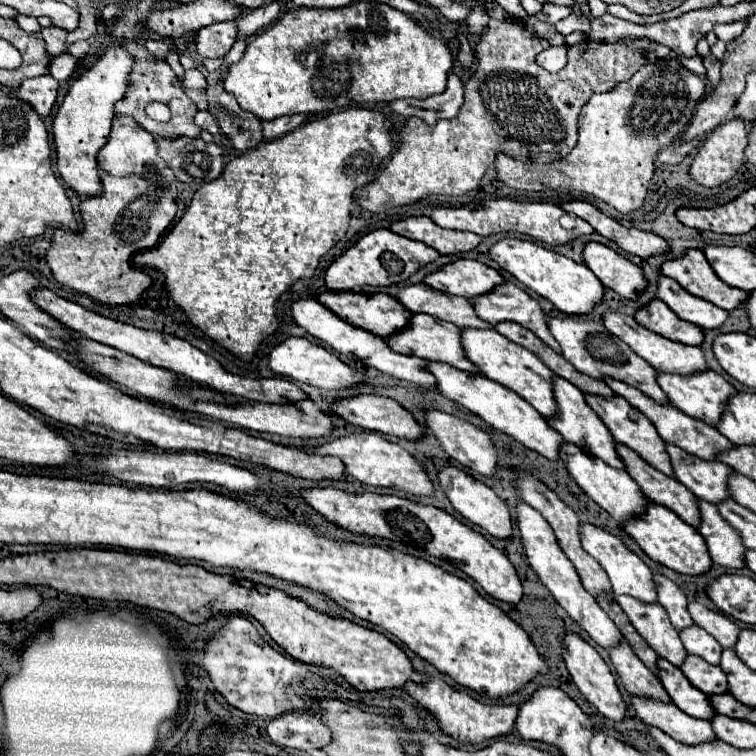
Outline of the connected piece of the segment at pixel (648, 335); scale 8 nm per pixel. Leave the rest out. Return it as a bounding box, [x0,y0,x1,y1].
[604,311,708,375]

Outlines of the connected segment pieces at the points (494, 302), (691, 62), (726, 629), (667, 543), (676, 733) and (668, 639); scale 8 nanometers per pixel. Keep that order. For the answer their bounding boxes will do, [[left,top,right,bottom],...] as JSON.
[[474,283,560,353],[678,55,706,76],[688,603,740,649],[624,503,712,575],[632,697,718,745],[616,595,688,667]]

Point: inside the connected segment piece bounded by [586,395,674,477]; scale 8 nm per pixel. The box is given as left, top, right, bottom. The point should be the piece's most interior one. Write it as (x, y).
(628, 425)

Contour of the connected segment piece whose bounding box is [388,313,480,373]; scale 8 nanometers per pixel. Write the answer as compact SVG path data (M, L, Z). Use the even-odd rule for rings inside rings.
M412 315L412 321L406 329L402 329L400 333L392 335L388 339L390 347L402 355L416 355L420 359L426 359L426 361L440 361L440 363L448 363L460 371L474 371L474 373L480 373L476 369L476 365L472 365L472 361L468 361L466 353L464 353L464 347L462 347L462 341L460 341L460 333L462 329L458 325L452 325L452 323L446 323L446 321L440 321L432 315Z

